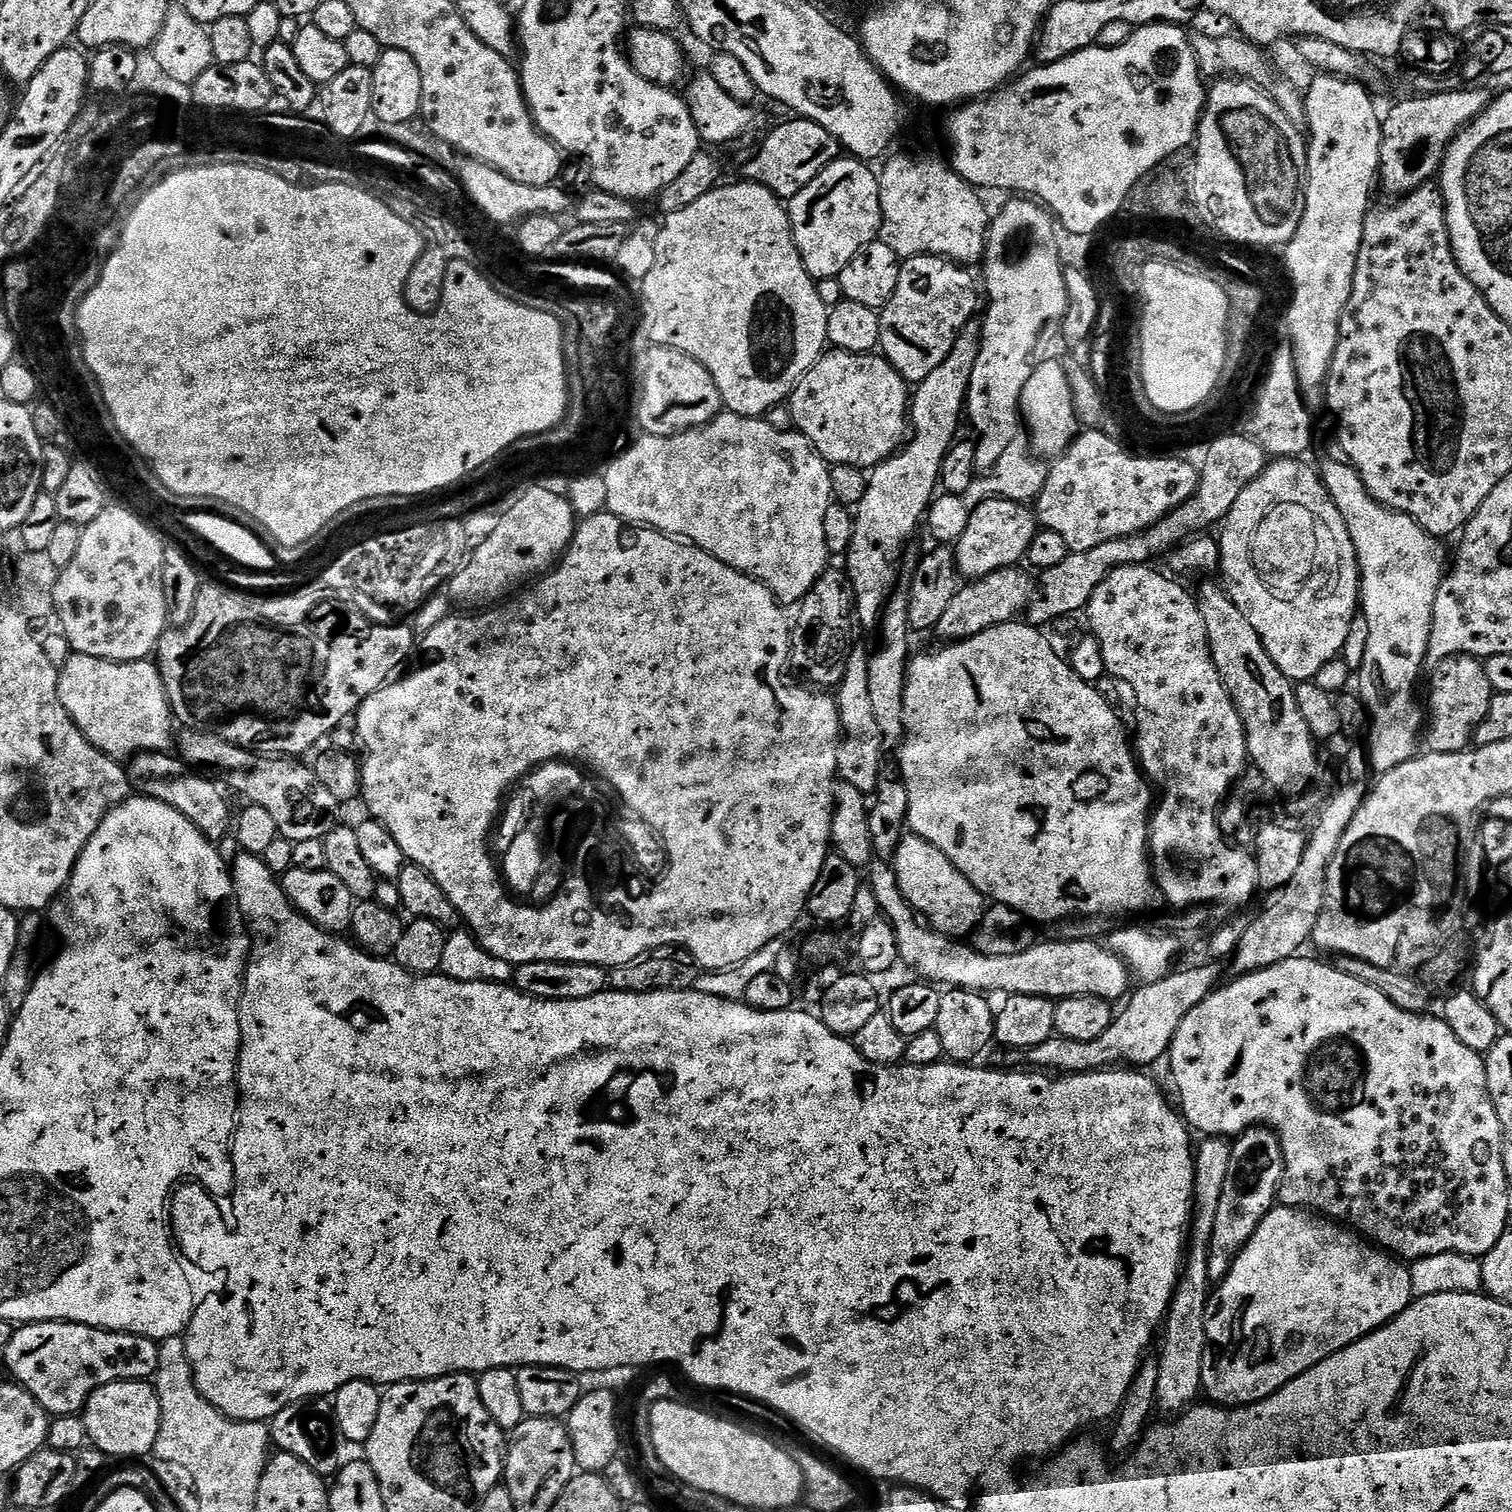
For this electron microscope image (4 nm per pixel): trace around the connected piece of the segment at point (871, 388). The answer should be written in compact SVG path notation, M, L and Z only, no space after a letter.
M839 350L825 351L818 363L812 367L802 378L802 382L795 388L790 397L791 404L795 407L796 428L804 433L805 438L824 455L829 465L845 464L863 470L871 470L883 460L889 460L895 452L904 447L910 436L910 384L901 376L897 368L884 359L880 354L861 354L858 352L841 352Z

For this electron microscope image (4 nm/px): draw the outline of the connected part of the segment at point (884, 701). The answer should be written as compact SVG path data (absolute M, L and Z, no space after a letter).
M893 595L888 607L884 609L882 623L878 628L884 648L876 648L869 662L871 702L874 702L874 714L878 717L878 726L884 735L884 743L888 746L899 745L906 735L904 696L907 694L908 665L914 652L914 629L909 620L909 597L900 595Z

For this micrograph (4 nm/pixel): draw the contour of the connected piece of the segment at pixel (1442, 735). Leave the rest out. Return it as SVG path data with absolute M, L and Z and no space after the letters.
M1451 656L1448 660L1439 661L1437 668L1440 669L1437 670L1436 681L1432 684L1427 747L1433 752L1467 752L1477 739L1480 726L1490 710L1494 695L1490 678L1486 676L1483 663L1475 656Z

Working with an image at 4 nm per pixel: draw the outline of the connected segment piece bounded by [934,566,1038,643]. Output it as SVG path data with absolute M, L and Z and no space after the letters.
M1020 566L1002 569L963 585L936 625L935 635L938 634L941 641L956 643L1021 617L1031 607L1038 591L1035 575L1032 576L1022 569Z

